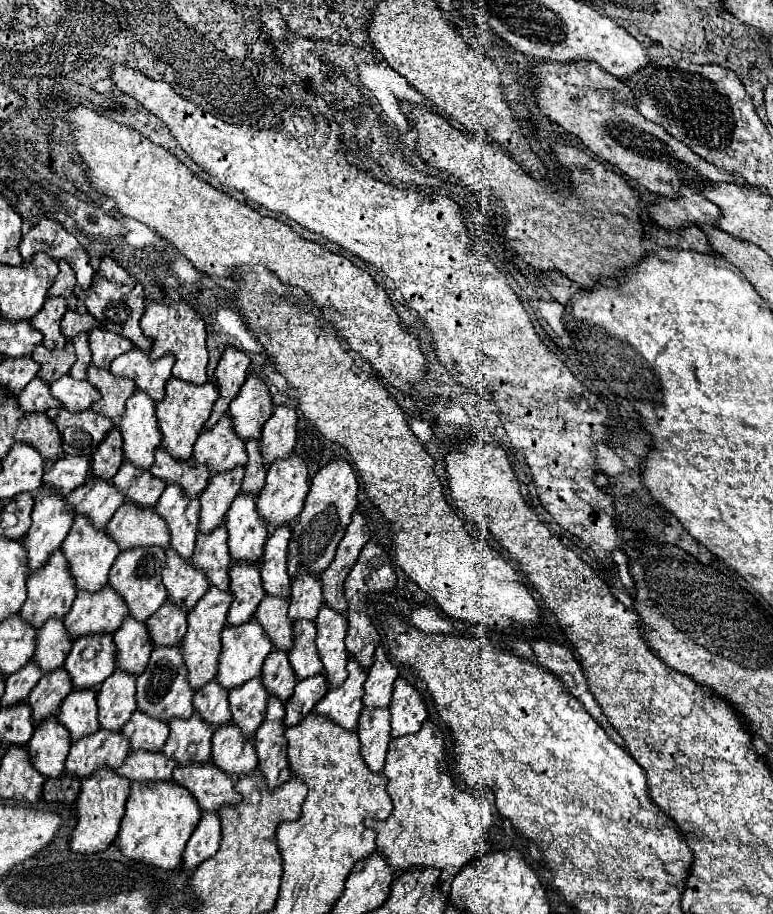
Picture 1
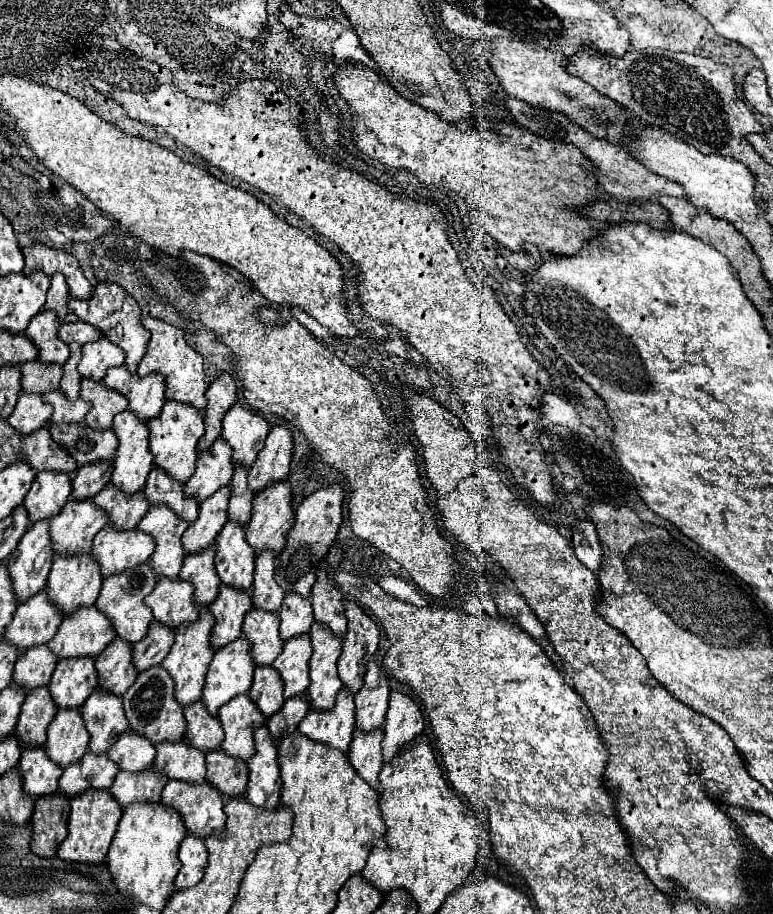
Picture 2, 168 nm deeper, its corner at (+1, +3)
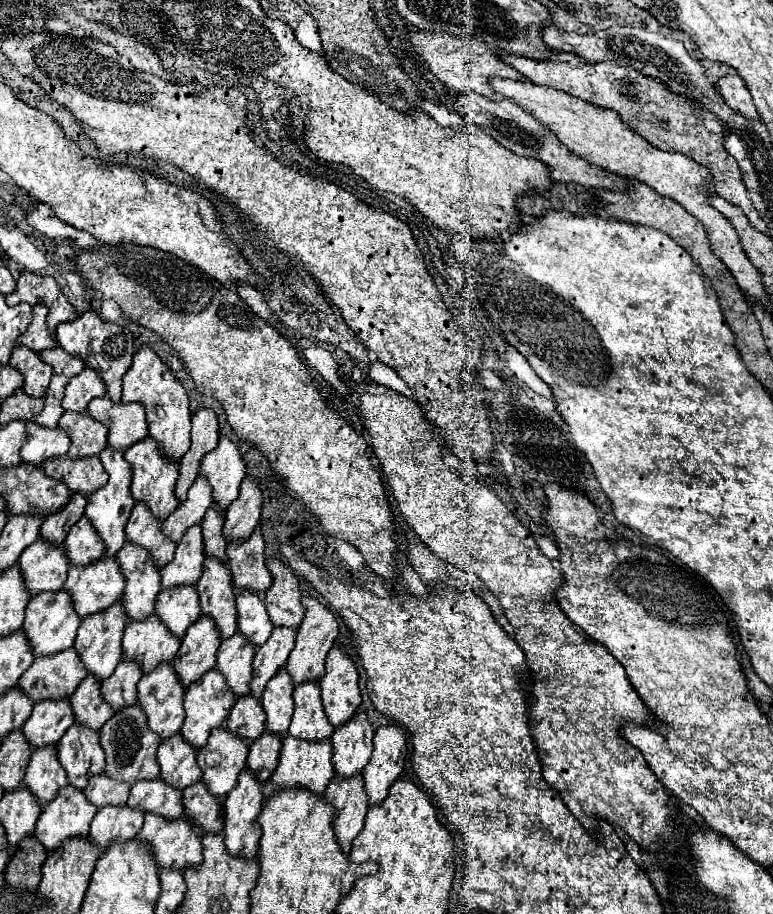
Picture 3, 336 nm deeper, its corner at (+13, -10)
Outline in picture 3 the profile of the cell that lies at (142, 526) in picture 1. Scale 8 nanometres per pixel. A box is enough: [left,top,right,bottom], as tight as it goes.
[64,559,126,619]

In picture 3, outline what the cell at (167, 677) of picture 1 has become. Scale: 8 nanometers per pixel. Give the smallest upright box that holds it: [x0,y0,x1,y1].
[100,705,162,785]

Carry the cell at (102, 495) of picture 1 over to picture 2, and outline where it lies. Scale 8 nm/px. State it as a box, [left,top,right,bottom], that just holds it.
[50,498,108,554]

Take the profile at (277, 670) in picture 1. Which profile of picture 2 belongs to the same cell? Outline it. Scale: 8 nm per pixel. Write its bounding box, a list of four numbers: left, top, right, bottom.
[250,666,284,718]

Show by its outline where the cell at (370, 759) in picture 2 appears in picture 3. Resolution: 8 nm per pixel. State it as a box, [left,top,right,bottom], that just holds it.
[324,775,368,853]

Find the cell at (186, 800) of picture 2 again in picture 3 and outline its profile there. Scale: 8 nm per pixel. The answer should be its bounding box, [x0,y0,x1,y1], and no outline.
[136,815,202,871]

